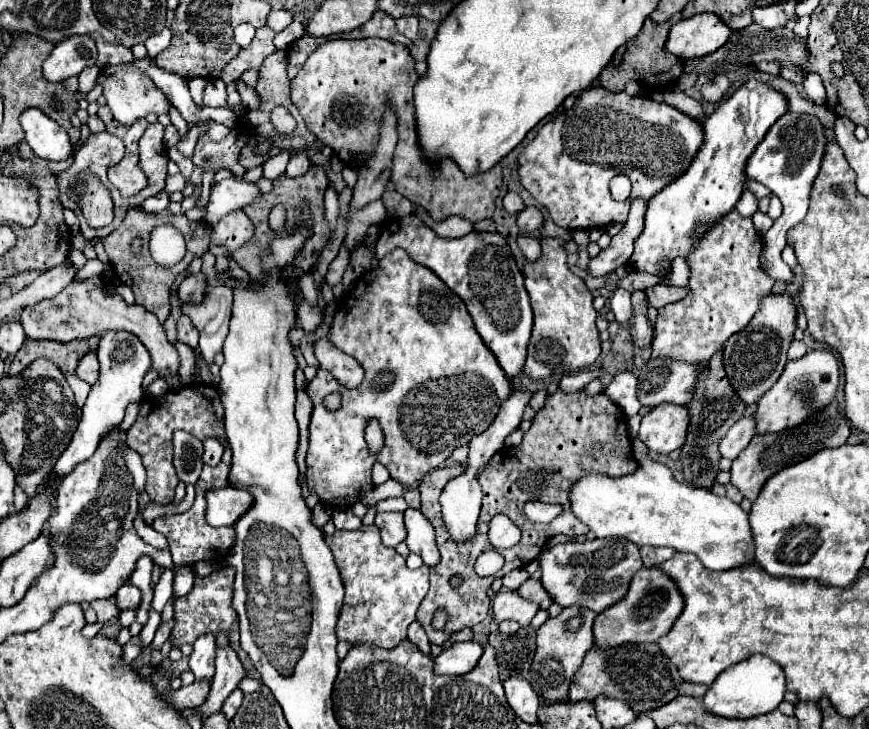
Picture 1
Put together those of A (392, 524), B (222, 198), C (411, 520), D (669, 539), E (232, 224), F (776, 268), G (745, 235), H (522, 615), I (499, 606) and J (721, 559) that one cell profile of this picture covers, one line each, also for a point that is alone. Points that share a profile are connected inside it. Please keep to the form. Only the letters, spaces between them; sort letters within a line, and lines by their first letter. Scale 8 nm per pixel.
A
B
C
D J
E
F
G
H I

